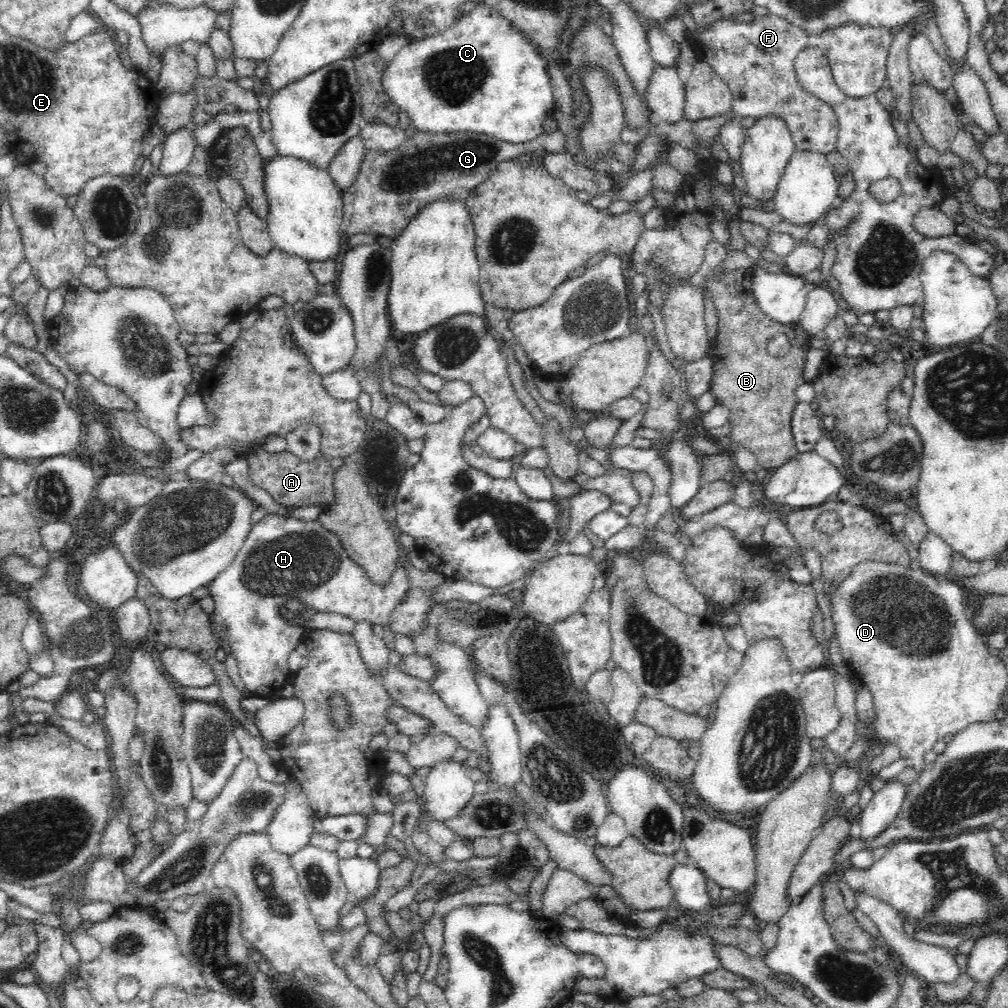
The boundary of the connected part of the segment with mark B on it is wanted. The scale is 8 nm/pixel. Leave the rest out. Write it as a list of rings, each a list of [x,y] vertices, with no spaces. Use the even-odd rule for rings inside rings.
[[[734,270],[722,274],[712,272],[706,278],[704,285],[712,296],[716,314],[718,315],[718,334],[716,334],[715,347],[712,359],[716,362],[712,378],[710,392],[716,397],[718,403],[722,403],[730,410],[729,423],[729,447],[726,452],[734,454],[739,448],[744,447],[752,451],[756,457],[756,470],[774,470],[782,466],[788,459],[794,458],[798,453],[794,436],[791,431],[791,418],[798,400],[794,391],[803,384],[803,368],[807,354],[811,348],[809,332],[802,329],[801,323],[778,324],[762,312],[752,292],[752,272],[749,270]],[[778,334],[785,334],[791,342],[790,352],[783,358],[772,357],[767,352],[767,343]]]

